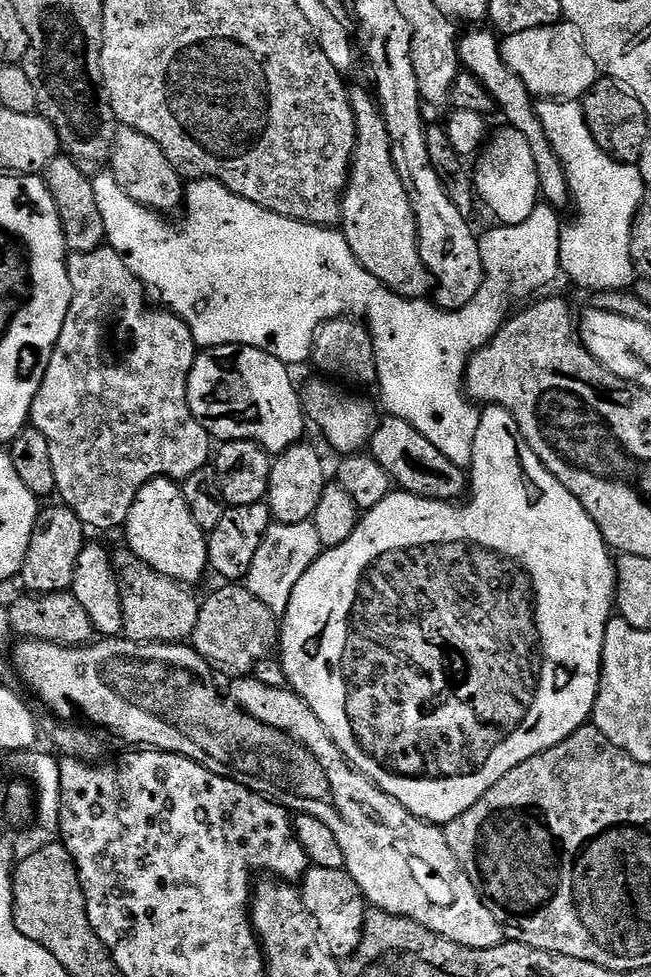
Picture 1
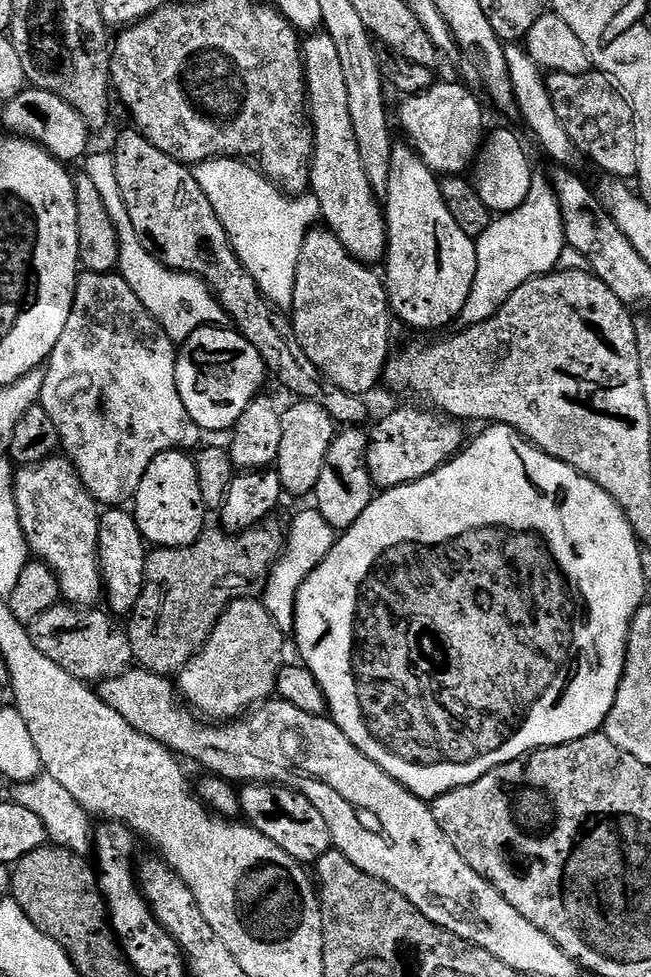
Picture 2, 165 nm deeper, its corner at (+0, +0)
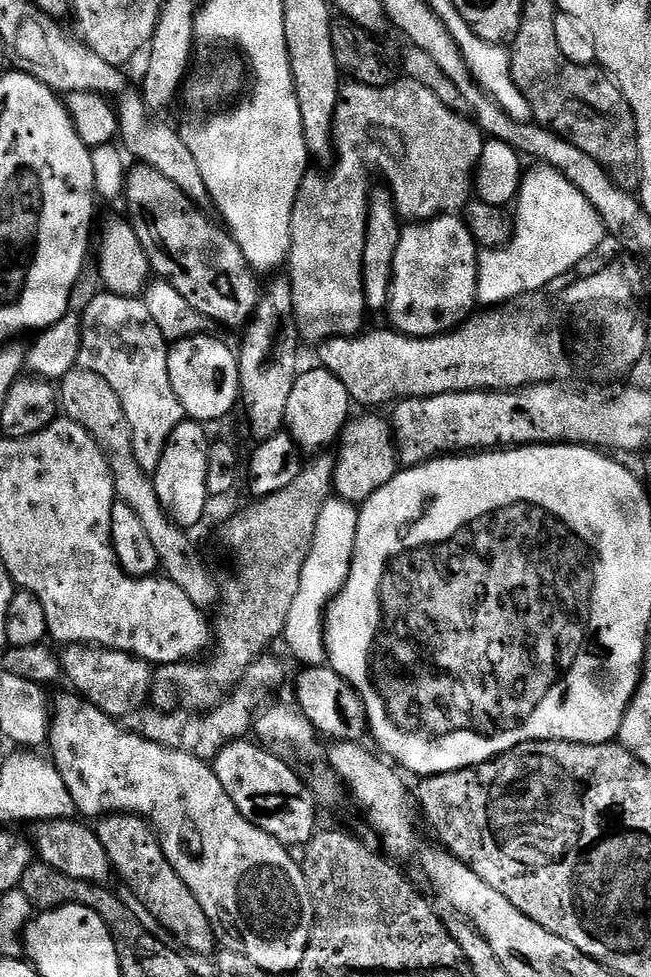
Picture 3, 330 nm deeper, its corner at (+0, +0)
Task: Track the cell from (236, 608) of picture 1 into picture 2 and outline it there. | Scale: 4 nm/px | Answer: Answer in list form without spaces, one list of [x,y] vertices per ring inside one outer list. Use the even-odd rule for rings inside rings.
[[[259,599],[235,600],[218,618],[210,638],[200,652],[178,673],[178,688],[183,699],[205,721],[231,722],[241,719],[275,693],[284,657],[286,634],[270,618]]]

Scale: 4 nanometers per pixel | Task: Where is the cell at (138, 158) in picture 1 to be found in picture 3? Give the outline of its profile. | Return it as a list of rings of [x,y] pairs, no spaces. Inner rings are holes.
[[[137,163],[136,168],[127,169],[126,183],[122,192],[128,196],[127,219],[132,221],[134,230],[138,234],[138,242],[142,242],[142,250],[146,250],[146,258],[150,262],[153,273],[159,279],[165,280],[190,306],[195,310],[197,317],[213,320],[216,324],[225,324],[228,328],[243,329],[256,313],[262,291],[261,281],[248,259],[242,254],[238,242],[215,219],[208,217],[201,209],[192,203],[190,198],[170,178],[158,174],[150,166]]]

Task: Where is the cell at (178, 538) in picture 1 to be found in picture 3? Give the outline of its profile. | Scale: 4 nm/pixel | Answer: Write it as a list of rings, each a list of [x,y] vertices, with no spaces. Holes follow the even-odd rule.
[[[184,419],[166,442],[166,450],[162,450],[162,462],[158,462],[158,470],[154,474],[158,502],[162,502],[164,513],[179,528],[192,530],[192,527],[204,516],[210,497],[206,486],[206,468],[208,466],[208,450],[210,439],[204,433],[203,423]]]

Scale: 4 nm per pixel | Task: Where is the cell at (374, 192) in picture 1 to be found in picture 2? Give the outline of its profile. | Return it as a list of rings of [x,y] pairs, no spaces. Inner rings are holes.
[[[312,34],[303,41],[302,51],[304,76],[308,79],[308,114],[312,121],[312,137],[316,147],[312,152],[311,195],[318,198],[320,215],[328,231],[336,235],[338,242],[346,246],[348,253],[369,266],[376,266],[376,263],[379,265],[388,251],[388,224],[384,221],[384,210],[378,194],[370,186],[370,178],[366,178],[362,158],[358,155],[358,142],[354,142],[354,125],[350,122],[350,102],[346,95],[346,77],[342,75],[338,49],[334,46],[334,38],[327,34]]]

